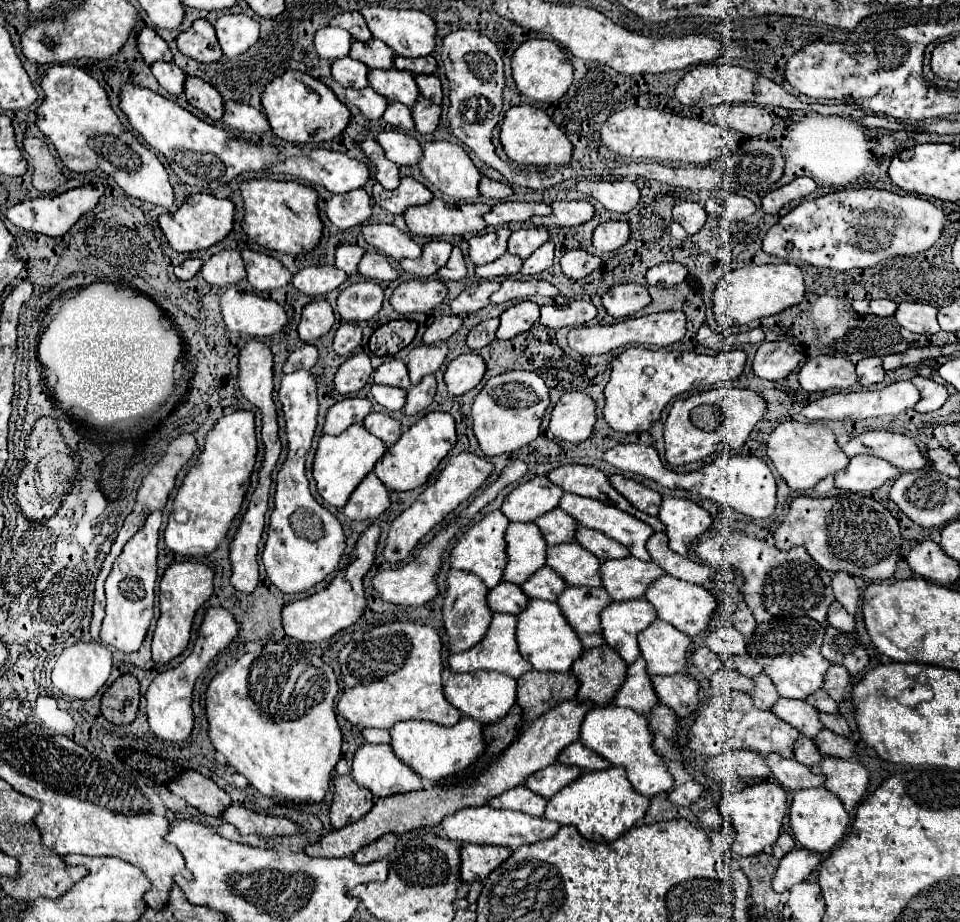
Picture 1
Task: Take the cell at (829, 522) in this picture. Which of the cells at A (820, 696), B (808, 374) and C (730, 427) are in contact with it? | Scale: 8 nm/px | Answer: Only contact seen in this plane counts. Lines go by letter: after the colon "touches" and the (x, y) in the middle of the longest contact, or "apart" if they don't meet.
A: apart
B: apart
C: apart

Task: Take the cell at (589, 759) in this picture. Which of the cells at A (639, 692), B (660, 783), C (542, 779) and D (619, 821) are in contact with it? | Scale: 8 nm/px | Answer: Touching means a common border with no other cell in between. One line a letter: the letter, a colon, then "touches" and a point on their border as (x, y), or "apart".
A: apart
B: touches (595, 752)
C: touches (570, 765)
D: touches (597, 769)

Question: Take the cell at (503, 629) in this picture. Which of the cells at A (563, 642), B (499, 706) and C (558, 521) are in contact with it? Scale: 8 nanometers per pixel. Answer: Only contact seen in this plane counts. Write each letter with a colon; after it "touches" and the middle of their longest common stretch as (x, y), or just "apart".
A: touches (517, 644)
B: touches (488, 670)
C: apart

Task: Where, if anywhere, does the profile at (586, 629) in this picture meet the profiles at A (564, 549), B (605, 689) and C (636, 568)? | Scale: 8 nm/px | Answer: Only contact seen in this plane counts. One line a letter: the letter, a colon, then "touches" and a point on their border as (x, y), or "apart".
A: touches (583, 585)
B: touches (594, 646)
C: touches (606, 592)

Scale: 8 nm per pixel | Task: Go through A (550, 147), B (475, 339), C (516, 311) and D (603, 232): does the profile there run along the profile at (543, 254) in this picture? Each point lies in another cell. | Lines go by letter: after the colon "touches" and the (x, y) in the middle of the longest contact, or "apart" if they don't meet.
A: apart
B: apart
C: apart
D: apart

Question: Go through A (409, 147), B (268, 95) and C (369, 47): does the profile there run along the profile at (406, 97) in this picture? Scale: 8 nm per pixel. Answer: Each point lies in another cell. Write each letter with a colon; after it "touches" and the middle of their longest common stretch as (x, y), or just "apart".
A: apart
B: apart
C: touches (380, 69)

